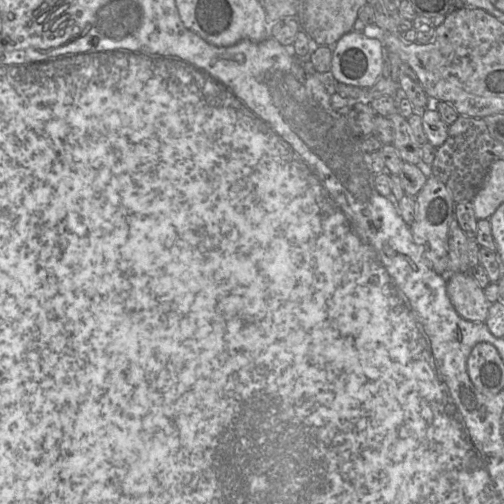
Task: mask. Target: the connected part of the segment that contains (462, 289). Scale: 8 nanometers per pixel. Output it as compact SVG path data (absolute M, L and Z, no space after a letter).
M470 273L447 274L446 293L456 312L465 320L485 323L490 303Z

